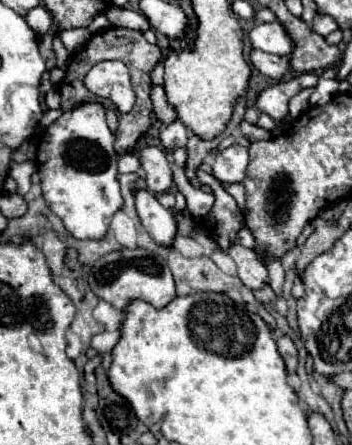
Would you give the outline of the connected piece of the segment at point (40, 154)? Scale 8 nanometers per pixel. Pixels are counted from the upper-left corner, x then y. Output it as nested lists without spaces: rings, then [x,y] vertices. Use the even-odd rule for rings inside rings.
[[[83,103],[71,111],[61,113],[61,117],[41,135],[39,147],[37,147],[37,173],[41,177],[41,189],[43,197],[47,201],[47,207],[61,217],[65,229],[77,237],[77,239],[103,239],[111,217],[115,211],[121,209],[123,199],[119,193],[117,183],[117,159],[119,155],[113,149],[113,133],[107,125],[105,109],[99,103]]]

